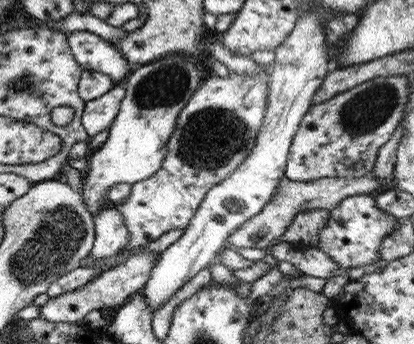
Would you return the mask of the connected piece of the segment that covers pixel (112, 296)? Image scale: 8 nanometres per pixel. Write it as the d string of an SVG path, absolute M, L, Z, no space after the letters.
M141 251L129 255L123 262L107 268L97 278L89 280L85 286L81 286L77 290L71 290L71 292L59 294L55 298L49 297L47 302L39 307L40 314L38 318L48 322L78 323L91 310L123 305L123 303L127 302L126 298L146 284L149 272L151 272L157 256L159 256L159 253L155 253L155 251Z

